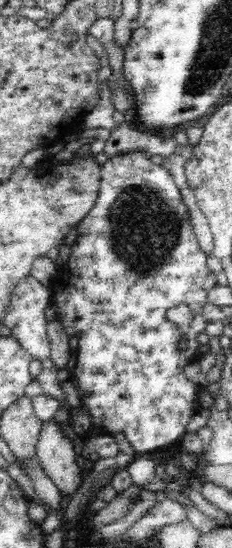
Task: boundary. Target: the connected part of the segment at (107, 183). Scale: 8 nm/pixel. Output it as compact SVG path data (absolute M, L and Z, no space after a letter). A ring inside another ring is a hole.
M131 152L125 156L113 156L108 162L101 166L100 170L100 187L95 204L75 226L78 233L76 242L71 248L71 253L65 264L59 269L59 276L53 278L49 283L52 292L52 303L57 308L57 320L63 324L65 333L70 338L79 338L77 350L77 362L75 371L73 372L73 380L77 384L76 388L80 398L80 405L87 410L89 418L91 418L91 434L114 435L120 432L125 434L127 442L134 448L137 456L145 456L158 450L169 450L177 446L177 442L187 433L187 425L189 420L199 412L199 397L204 393L204 389L195 384L193 380L189 380L183 373L183 368L199 359L197 348L199 348L199 340L197 336L206 331L207 321L204 316L204 307L208 304L208 292L203 289L203 285L209 268L207 267L207 255L199 247L197 237L193 232L191 224L191 215L188 206L182 199L181 189L174 182L172 174L168 170L168 166L152 163L149 156L143 152ZM180 304L185 304L191 309L193 318L189 322L189 328L183 330L173 324L171 320L167 320L167 310L177 308ZM187 340L185 350L180 350L179 341Z

